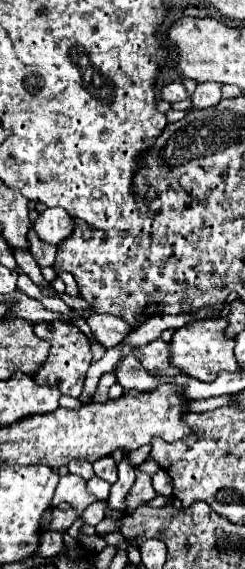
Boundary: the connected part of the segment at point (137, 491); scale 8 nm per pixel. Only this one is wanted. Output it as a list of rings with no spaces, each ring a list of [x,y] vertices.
[[[137,472],[137,480],[135,480],[135,486],[131,490],[131,494],[127,496],[127,512],[135,510],[137,506],[145,504],[147,500],[155,498],[155,490],[151,486],[151,476],[145,474],[145,472]]]

